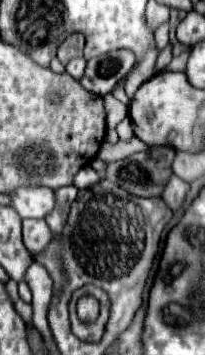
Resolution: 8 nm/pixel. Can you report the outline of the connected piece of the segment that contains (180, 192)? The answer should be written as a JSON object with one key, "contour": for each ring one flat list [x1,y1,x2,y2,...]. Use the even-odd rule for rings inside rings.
{"contour":[[173,175,173,177,169,179,165,191,163,191,165,205,167,205,171,211,177,211,177,209,183,205,187,193,189,193,189,183,185,183,183,179,177,179,177,175]]}

